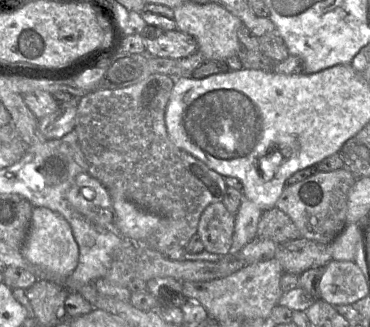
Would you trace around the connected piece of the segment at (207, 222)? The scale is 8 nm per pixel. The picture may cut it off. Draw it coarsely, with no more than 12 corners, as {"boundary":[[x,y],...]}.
{"boundary":[[223,202],[205,208],[198,235],[207,252],[232,251],[235,215]]}

